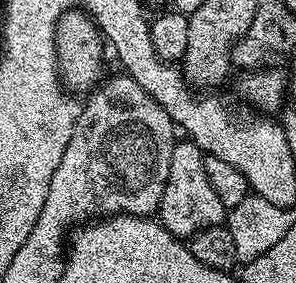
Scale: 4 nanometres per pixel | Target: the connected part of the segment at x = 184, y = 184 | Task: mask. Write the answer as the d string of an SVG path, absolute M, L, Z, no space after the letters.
M189 138L179 139L172 150L168 180L156 216L173 236L189 238L202 230L225 225L228 209L220 202L216 190L212 190L212 182L208 182L208 176L204 174L205 157L206 153Z

